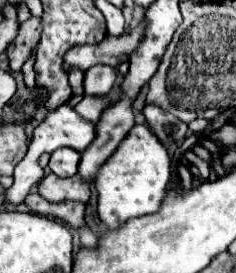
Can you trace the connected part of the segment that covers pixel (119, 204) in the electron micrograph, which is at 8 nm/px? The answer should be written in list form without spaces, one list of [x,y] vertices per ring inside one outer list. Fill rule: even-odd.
[[[133,126],[129,136],[99,168],[95,188],[99,194],[99,218],[109,230],[121,228],[129,218],[153,214],[163,206],[171,178],[171,158],[159,138],[147,126]]]

